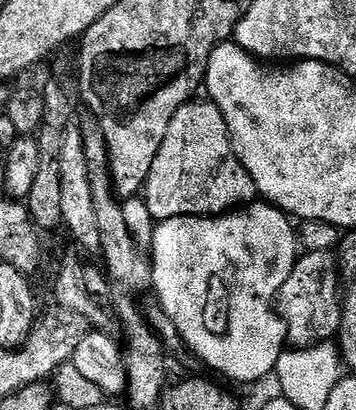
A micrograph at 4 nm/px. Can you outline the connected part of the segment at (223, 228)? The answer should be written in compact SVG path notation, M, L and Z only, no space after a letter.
M253 203L247 207L241 207L231 213L225 213L218 217L179 217L169 221L161 221L153 231L153 243L150 250L152 262L152 289L164 308L163 316L178 327L185 346L193 349L210 368L232 381L260 381L263 377L271 378L276 372L276 364L281 355L285 353L288 340L288 329L284 326L284 318L274 308L274 302L279 298L280 288L290 279L290 271L294 271L296 257L294 249L298 242L298 233L288 214L277 209L276 206L267 203Z

